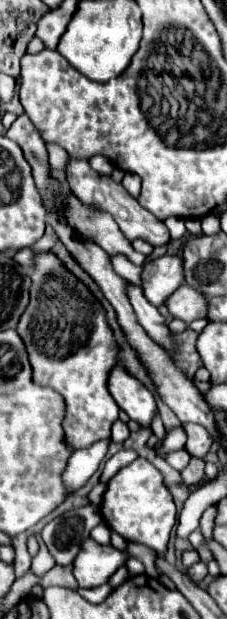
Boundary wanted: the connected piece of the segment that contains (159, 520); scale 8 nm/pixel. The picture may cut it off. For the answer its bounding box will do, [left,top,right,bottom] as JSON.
[98,458,176,548]

